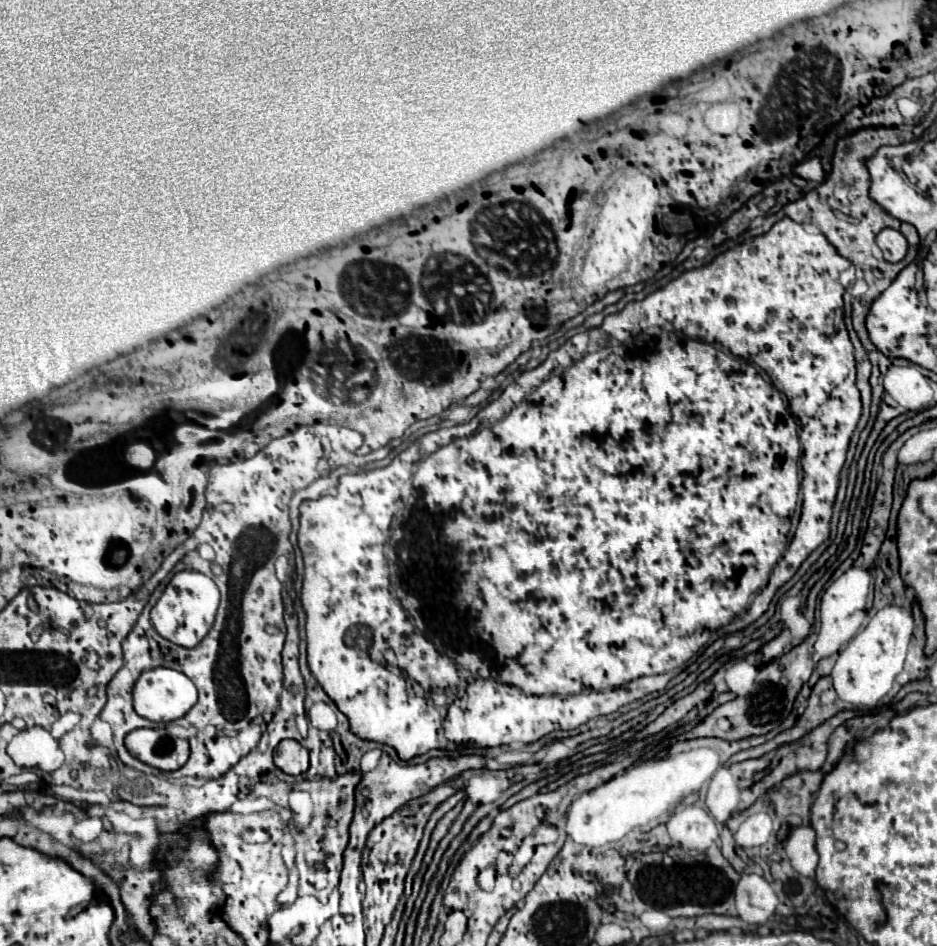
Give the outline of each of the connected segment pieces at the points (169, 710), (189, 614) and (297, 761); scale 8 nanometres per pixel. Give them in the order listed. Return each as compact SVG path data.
M152 668L140 674L134 684L134 710L152 722L172 722L182 718L196 704L196 688L188 676L172 668Z
M184 570L172 576L164 594L152 608L152 624L156 632L168 642L184 648L194 648L210 632L218 604L220 604L220 592L216 584L200 572Z
M282 740L274 750L274 764L290 776L304 774L308 770L308 750L296 740Z

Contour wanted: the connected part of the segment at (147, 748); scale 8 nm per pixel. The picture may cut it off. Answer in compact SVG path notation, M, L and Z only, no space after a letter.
M138 728L126 736L126 748L132 756L154 768L172 772L186 764L190 756L188 740L172 736L164 730Z

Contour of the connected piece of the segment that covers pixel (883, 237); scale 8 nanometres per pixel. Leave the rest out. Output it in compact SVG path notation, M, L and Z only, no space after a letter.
M884 228L876 236L876 244L880 246L884 260L888 260L888 262L900 262L908 250L906 238L898 230L892 230L892 228Z

